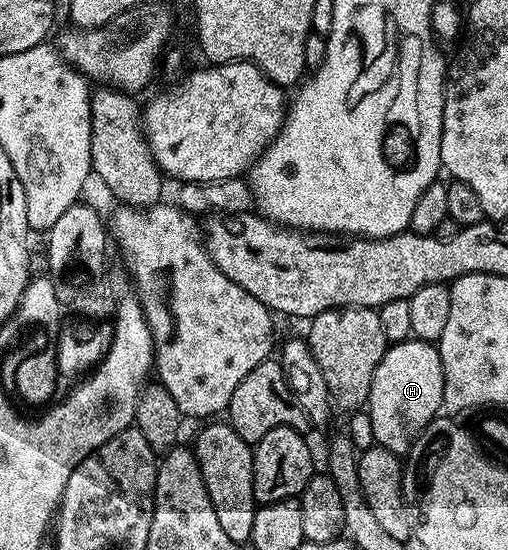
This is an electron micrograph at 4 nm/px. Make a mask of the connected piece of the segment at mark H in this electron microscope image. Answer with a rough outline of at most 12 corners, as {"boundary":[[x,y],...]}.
{"boundary":[[392,343],[371,376],[376,445],[408,455],[442,413],[436,345]]}

